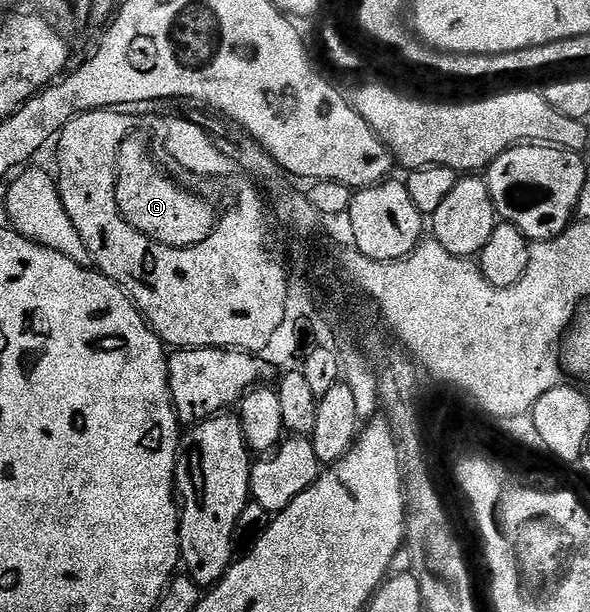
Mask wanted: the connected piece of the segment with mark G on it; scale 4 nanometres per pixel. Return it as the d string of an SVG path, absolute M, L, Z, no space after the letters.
M132 135L119 147L115 183L119 212L135 229L159 244L173 248L199 244L213 232L217 222L216 211L214 213L204 198L196 197L172 178L165 175L155 177L156 162L149 154L146 140L138 136Z

